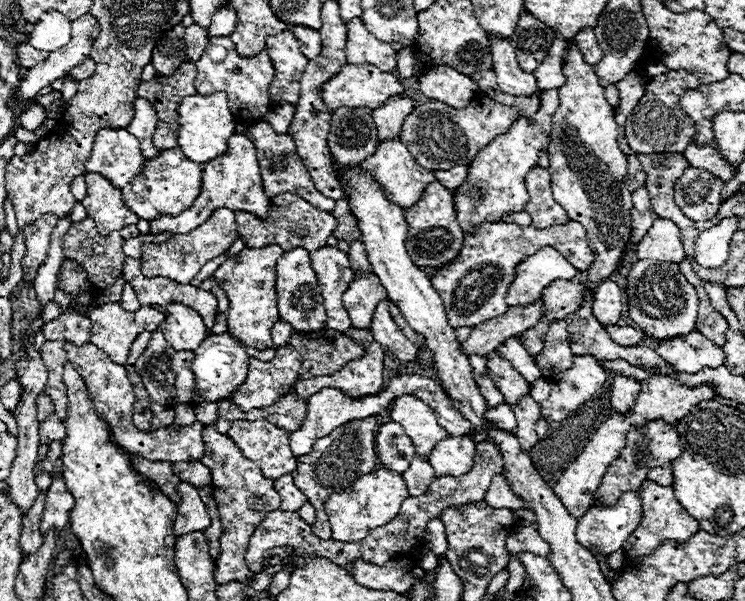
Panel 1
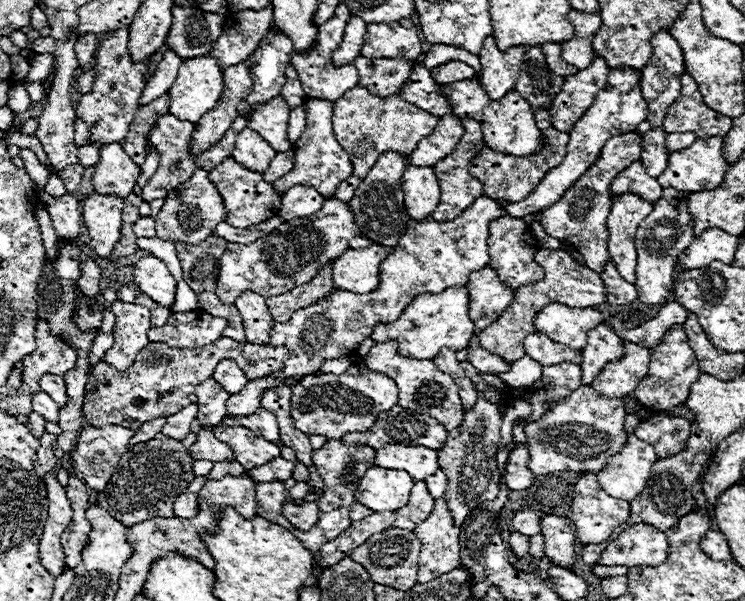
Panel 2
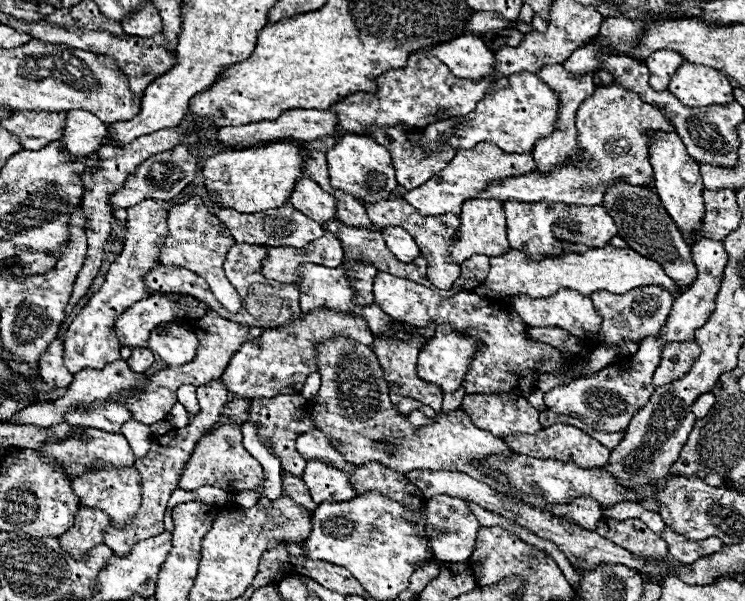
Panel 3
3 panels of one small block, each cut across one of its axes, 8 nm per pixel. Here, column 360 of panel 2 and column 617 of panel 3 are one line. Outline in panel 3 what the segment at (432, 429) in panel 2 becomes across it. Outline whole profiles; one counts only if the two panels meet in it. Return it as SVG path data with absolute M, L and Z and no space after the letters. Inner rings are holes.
M580 422L580 430L582 430L582 432L586 432L588 436L592 436L594 440L598 440L602 446L608 446L610 450L612 450L612 448L616 448L616 446L620 444L622 436L624 436L624 432L612 432L612 434L606 434L606 432L596 432L596 430L592 430L590 426L582 426L582 422Z

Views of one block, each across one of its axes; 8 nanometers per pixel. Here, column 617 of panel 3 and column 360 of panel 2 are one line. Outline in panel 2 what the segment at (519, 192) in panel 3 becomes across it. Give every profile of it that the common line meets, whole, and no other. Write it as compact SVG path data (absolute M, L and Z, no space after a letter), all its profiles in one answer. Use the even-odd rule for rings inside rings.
M358 86L358 88L346 92L346 96L342 96L342 100L338 100L338 104L334 104L332 124L334 124L334 134L336 134L338 144L342 144L342 148L348 152L348 156L354 164L354 176L350 176L350 180L346 180L346 184L340 184L338 192L334 196L342 202L350 202L356 188L360 186L362 178L366 178L366 174L376 164L380 154L384 154L386 150L394 150L394 152L402 152L408 158L410 152L414 152L414 148L418 146L418 142L434 130L434 126L438 124L438 118L430 116L428 112L422 112L420 108L406 102L398 94L382 98L382 96L370 94L366 88Z

